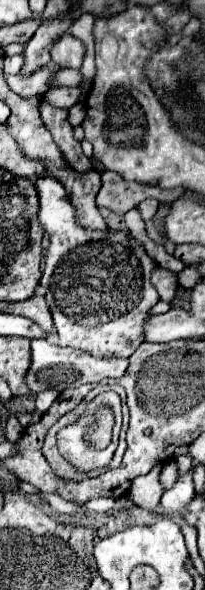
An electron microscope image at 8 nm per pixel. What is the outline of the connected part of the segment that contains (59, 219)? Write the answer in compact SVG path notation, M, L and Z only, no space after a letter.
M43 177L37 181L39 191L39 221L45 233L49 233L49 253L45 255L45 269L41 285L47 289L47 305L53 315L53 325L59 333L59 345L83 349L91 355L123 355L131 357L143 343L143 323L149 319L149 311L159 301L157 289L151 285L151 271L157 263L147 255L145 247L129 233L117 229L85 229L75 219L75 207L55 177Z

